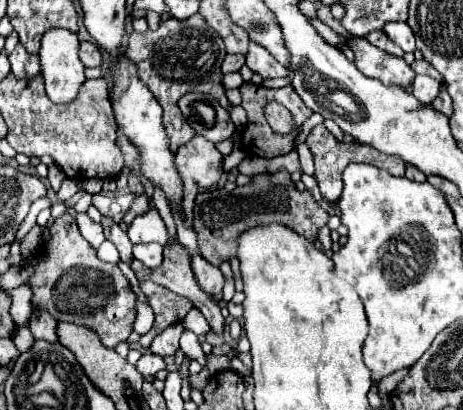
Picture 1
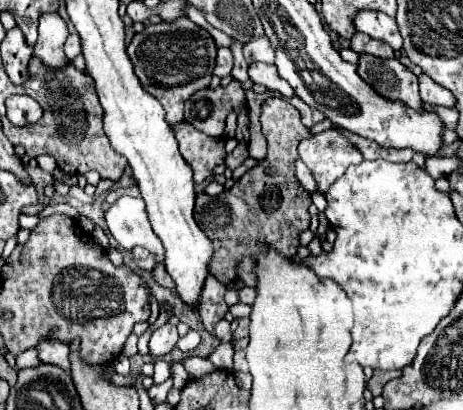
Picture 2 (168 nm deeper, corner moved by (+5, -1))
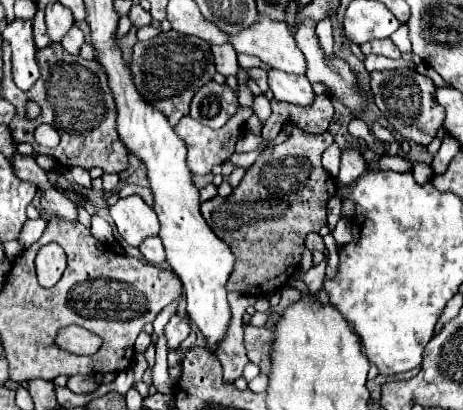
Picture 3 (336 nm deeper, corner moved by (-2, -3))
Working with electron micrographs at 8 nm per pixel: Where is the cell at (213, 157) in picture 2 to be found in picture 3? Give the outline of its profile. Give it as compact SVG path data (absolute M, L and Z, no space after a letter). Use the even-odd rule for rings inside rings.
M238 108L238 112L220 128L220 130L212 130L208 126L202 126L200 122L196 122L194 118L190 116L184 116L174 132L180 136L180 140L186 144L186 150L188 150L188 168L192 174L210 174L212 166L216 164L224 164L226 160L230 160L230 156L234 154L234 148L236 148L236 142L238 142L238 136L240 136L240 128L242 124L252 116L252 108Z

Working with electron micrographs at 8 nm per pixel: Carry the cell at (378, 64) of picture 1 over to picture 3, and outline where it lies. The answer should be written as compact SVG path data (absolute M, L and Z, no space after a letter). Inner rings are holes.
M410 68L400 70L388 70L388 72L372 72L370 80L372 92L374 92L374 104L380 108L380 112L390 122L392 130L404 136L406 140L412 140L420 146L428 146L438 128L444 124L444 108L436 100L436 86L428 76L418 74Z

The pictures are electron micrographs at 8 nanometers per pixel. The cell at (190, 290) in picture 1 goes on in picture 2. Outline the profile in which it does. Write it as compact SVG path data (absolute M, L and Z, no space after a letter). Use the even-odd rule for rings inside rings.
M157 264L157 266L151 270L151 274L153 274L153 278L155 278L155 282L157 282L159 286L175 292L175 284L173 284L173 280L169 278L169 274L167 274L167 270L165 270L163 264Z

